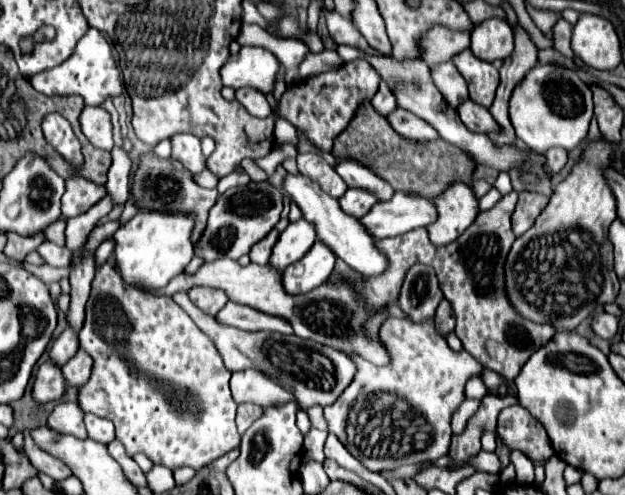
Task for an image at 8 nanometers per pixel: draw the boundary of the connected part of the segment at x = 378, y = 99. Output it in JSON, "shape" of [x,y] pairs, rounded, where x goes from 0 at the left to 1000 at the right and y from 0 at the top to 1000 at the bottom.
{"shape":[[[610,162],[606,178],[603,178],[603,190],[594,198],[594,210],[606,230],[616,230],[616,234],[626,230],[626,222],[635,218],[635,198],[632,198],[632,190],[629,190],[629,182],[619,166]]]}

